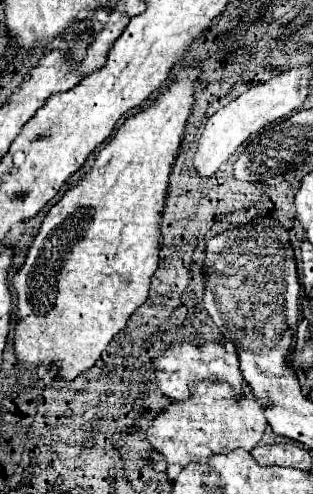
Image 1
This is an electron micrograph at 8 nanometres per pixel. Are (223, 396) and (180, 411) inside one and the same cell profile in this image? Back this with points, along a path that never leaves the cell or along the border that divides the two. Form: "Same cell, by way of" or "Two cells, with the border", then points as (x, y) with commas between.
Same cell, by way of (186, 408)

